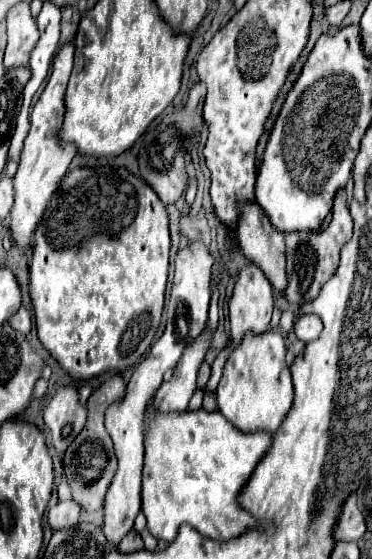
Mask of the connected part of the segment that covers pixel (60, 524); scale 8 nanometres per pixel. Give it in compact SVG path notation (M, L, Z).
M65 501L65 503L57 503L55 507L51 507L49 511L49 527L51 531L61 531L61 529L71 529L75 527L79 521L79 505L75 501Z

